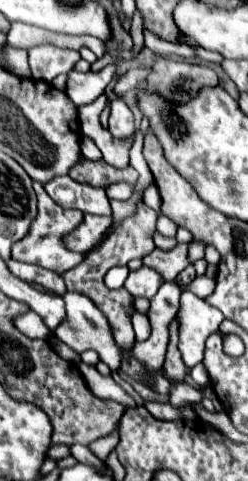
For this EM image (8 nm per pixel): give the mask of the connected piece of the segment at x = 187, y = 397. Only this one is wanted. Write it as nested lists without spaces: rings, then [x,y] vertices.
[[[179,383],[179,385],[171,387],[171,399],[169,399],[169,403],[175,409],[185,409],[185,407],[191,407],[195,403],[201,403],[203,397],[209,397],[209,399],[215,397],[215,393],[211,393],[211,387],[205,387],[205,391],[199,393],[193,387],[189,387],[185,383]]]

